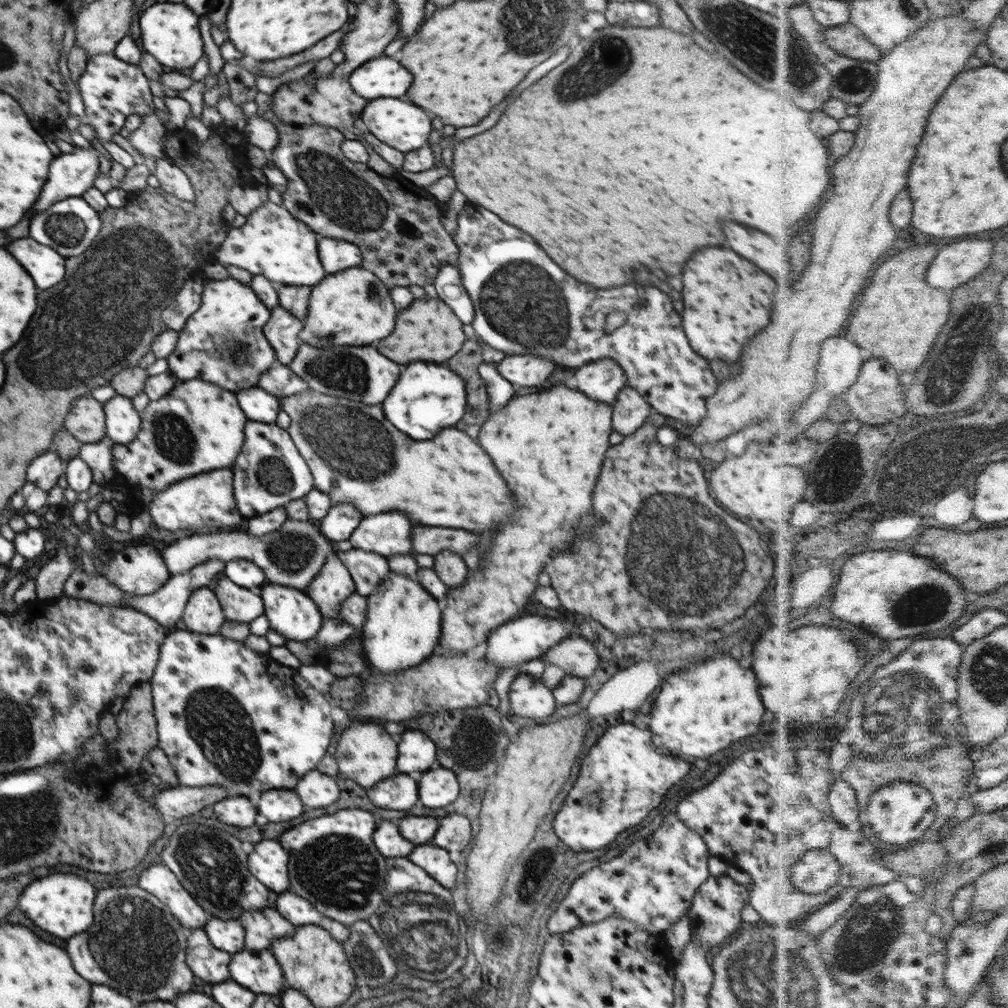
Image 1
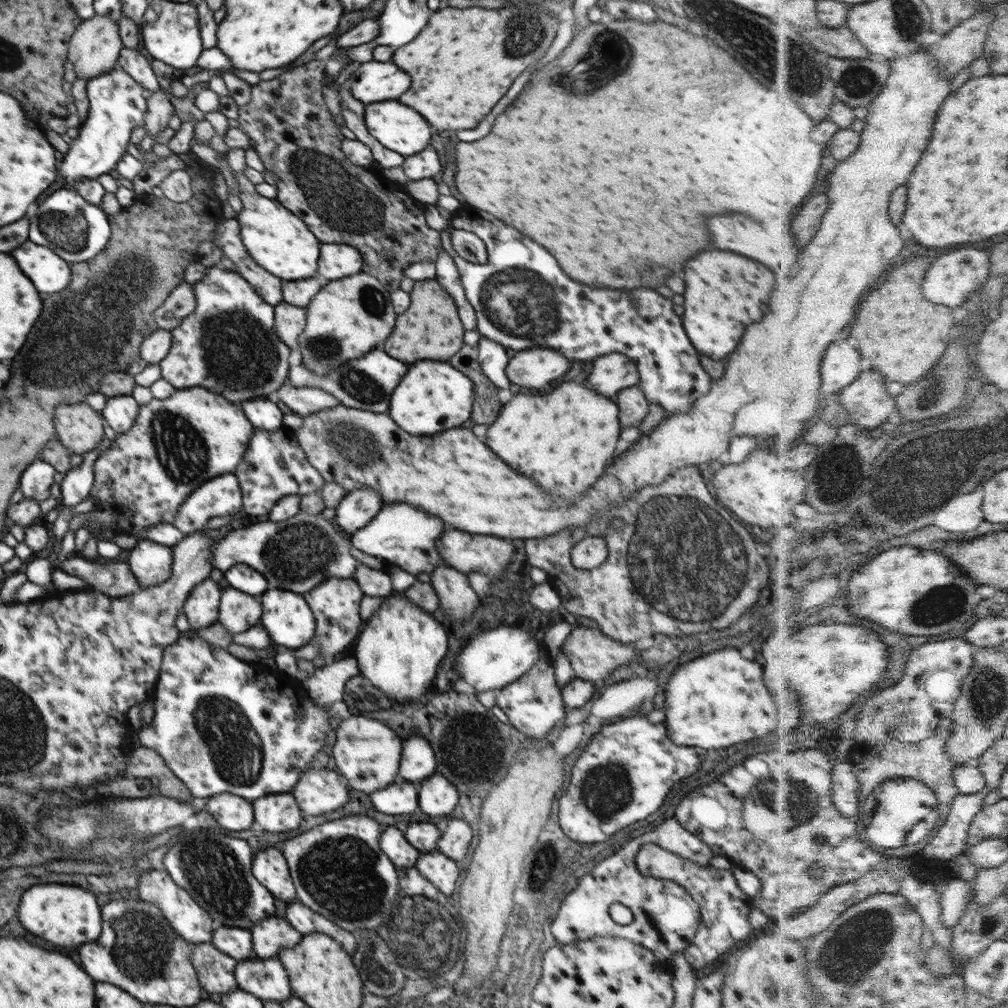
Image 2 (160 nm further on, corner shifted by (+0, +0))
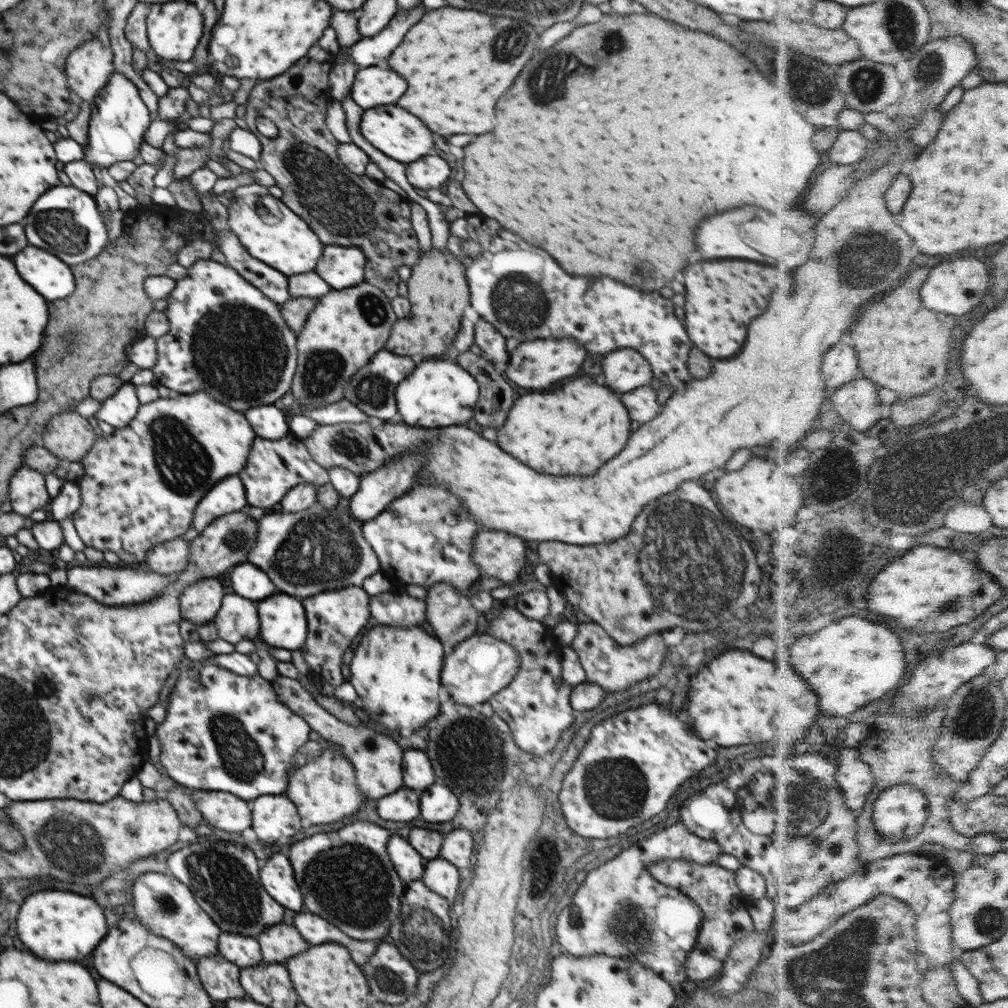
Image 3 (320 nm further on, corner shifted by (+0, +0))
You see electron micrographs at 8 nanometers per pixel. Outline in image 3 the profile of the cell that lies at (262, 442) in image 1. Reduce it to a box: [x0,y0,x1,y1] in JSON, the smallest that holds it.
[237,433,329,509]

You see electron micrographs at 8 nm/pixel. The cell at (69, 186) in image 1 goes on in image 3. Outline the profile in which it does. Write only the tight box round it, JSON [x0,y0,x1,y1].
[84,70,152,168]

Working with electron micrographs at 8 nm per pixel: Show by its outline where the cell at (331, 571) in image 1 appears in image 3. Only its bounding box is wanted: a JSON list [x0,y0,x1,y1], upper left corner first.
[300,586,370,686]

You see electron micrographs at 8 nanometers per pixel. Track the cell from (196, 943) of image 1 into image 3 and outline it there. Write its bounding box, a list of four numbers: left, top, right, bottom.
[196,953,246,1001]

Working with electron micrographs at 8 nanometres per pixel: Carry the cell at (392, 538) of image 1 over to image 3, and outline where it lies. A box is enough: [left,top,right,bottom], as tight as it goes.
[362,484,481,592]

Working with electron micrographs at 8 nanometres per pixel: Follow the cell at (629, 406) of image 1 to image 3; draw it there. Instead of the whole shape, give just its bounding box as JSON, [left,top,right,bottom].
[620,385,662,424]

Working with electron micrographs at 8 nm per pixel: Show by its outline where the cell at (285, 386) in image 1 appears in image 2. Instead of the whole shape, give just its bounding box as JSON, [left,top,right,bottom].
[276,384,341,416]

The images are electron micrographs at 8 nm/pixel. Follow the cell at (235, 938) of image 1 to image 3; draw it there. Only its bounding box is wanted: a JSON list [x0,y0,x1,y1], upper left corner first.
[218,932,263,969]

